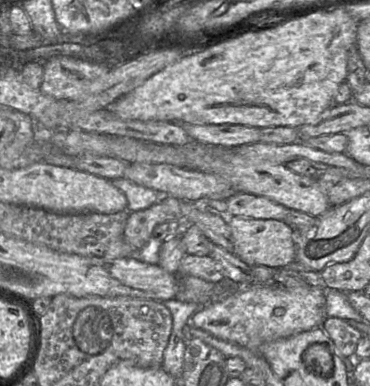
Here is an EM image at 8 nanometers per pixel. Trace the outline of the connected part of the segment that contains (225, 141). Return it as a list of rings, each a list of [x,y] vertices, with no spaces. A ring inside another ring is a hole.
[[[179,124],[192,138],[193,142],[209,146],[235,148],[260,142],[261,129],[239,124],[194,125]]]

